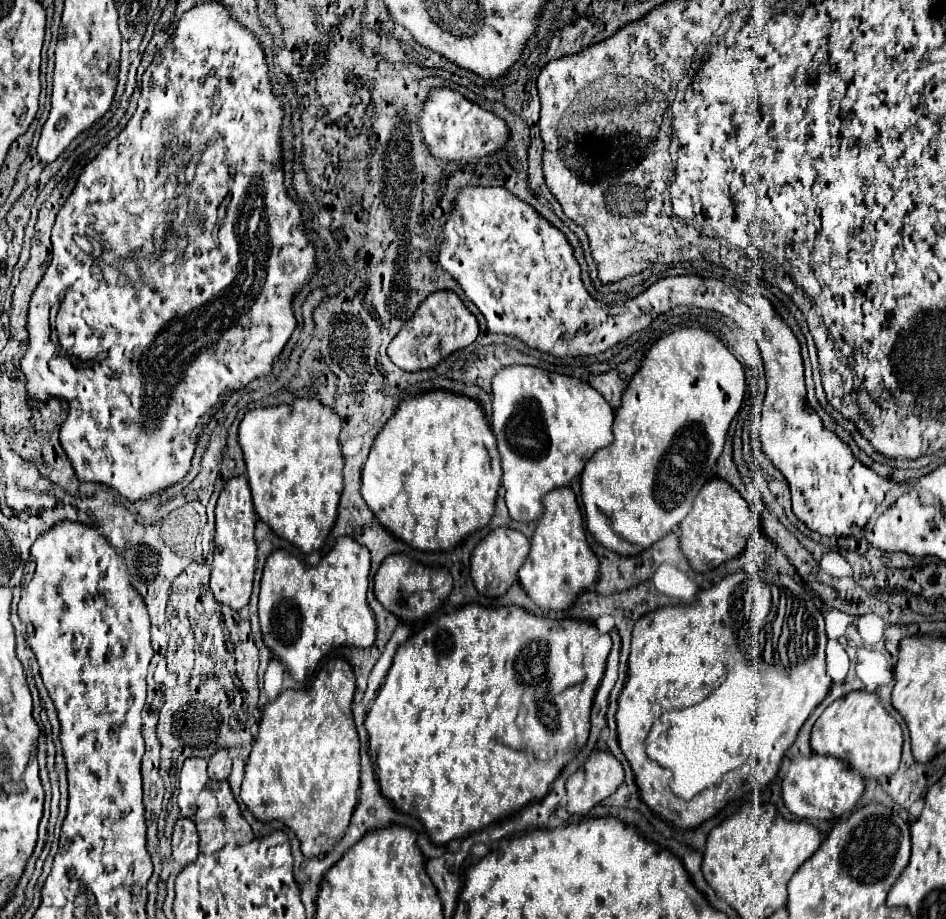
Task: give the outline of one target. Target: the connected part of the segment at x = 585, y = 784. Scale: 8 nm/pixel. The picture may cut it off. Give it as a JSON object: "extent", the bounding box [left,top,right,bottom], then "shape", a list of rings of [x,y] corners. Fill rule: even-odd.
{"extent":[566,750,624,814],"shape":[[[594,750],[566,782],[566,808],[570,814],[588,814],[624,782],[622,764],[602,750]]]}

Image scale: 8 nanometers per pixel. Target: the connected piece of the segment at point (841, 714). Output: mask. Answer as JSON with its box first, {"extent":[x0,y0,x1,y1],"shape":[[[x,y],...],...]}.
{"extent":[810,692,902,778],"shape":[[[850,692],[844,698],[832,702],[816,720],[810,734],[810,746],[818,754],[834,756],[860,770],[864,778],[882,778],[894,774],[902,754],[902,728],[882,708],[878,694],[874,692]]]}

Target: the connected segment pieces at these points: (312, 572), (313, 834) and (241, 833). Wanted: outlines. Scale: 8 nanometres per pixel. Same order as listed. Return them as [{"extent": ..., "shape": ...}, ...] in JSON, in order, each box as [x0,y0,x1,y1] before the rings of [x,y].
[{"extent":[258,538,376,682],"shape":[[[338,538],[334,548],[314,568],[302,564],[286,550],[274,550],[268,556],[264,574],[262,574],[260,604],[258,604],[262,638],[266,646],[272,650],[272,654],[286,664],[286,668],[298,682],[306,682],[308,678],[312,678],[318,662],[332,648],[338,648],[338,646],[368,648],[374,642],[376,622],[366,602],[368,572],[370,572],[368,548],[354,542],[354,538]]]},{"extent":[240,660,360,856],"shape":[[[328,660],[306,690],[284,690],[262,708],[258,734],[246,762],[240,798],[260,822],[282,820],[294,830],[304,856],[318,856],[342,838],[358,802],[360,738],[352,718],[354,670],[348,660]]]},{"extent":[194,780,254,852],"shape":[[[210,780],[198,794],[196,804],[198,804],[198,812],[194,816],[194,824],[196,824],[198,836],[200,836],[200,852],[216,852],[230,842],[234,842],[236,846],[242,846],[242,844],[254,840],[252,828],[240,814],[240,808],[238,808],[238,804],[232,796],[230,784],[226,780],[220,780],[220,782]]]}]

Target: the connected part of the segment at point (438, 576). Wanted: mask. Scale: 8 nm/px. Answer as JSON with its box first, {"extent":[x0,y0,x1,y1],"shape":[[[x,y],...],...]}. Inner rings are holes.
{"extent":[374,554,452,622],"shape":[[[392,554],[392,558],[386,558],[374,576],[374,594],[376,594],[378,602],[388,612],[392,612],[396,618],[400,618],[402,622],[414,622],[414,620],[422,620],[422,618],[430,616],[448,598],[450,590],[452,590],[452,576],[450,576],[448,568],[444,568],[444,566],[426,568],[424,564],[408,558],[406,554]]]}

